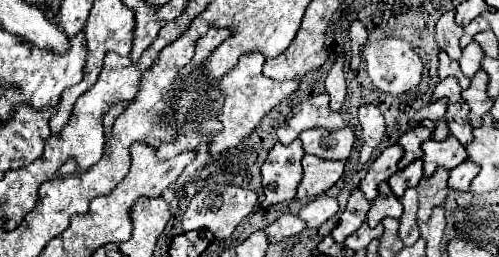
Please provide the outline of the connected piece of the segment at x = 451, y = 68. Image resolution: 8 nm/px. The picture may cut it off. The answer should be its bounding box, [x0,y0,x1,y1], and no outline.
[439,50,471,90]

